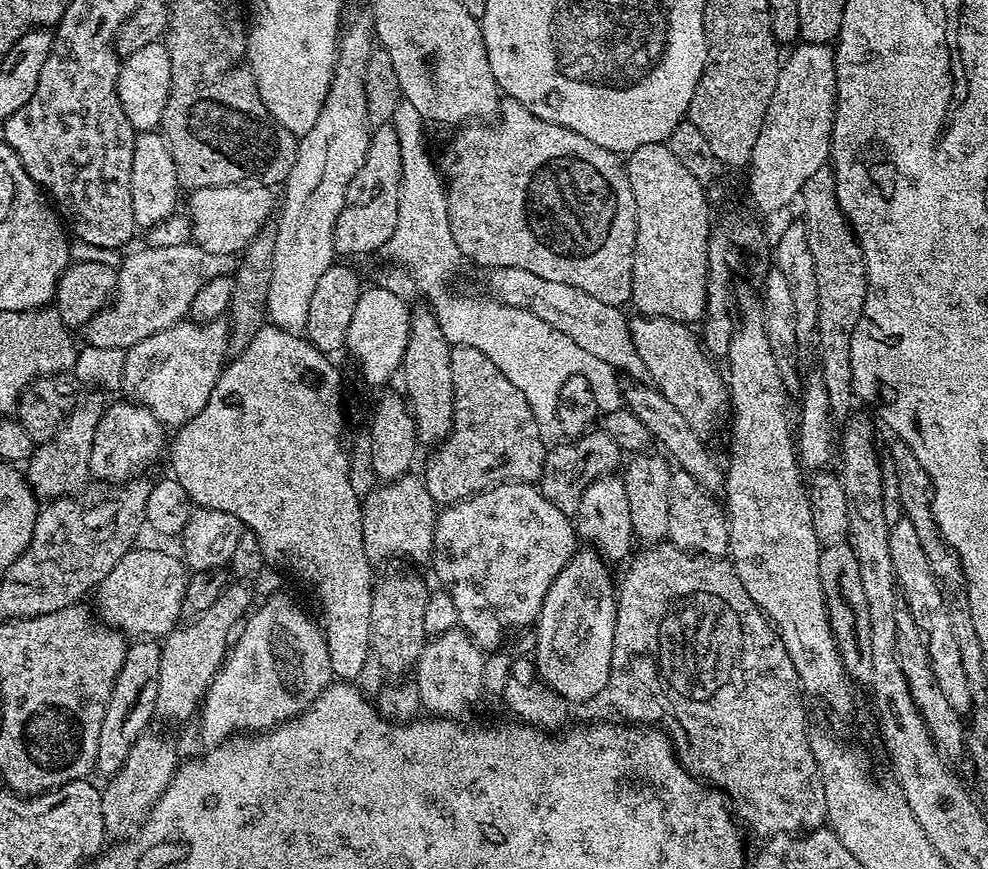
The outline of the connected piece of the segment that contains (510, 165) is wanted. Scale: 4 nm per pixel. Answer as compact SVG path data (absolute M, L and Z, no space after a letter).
M511 98L501 103L498 119L495 122L472 122L461 127L460 130L461 132L449 142L448 149L444 152L442 176L446 181L450 234L454 234L454 242L458 246L461 257L465 261L473 260L474 263L481 264L484 270L498 267L530 270L531 273L538 274L547 281L562 282L567 286L586 291L591 297L598 298L600 302L609 303L610 306L619 308L627 305L632 299L632 271L636 249L636 203L634 194L630 190L628 169L622 163L621 157L615 152L590 142L590 138L582 138L582 134L574 134L574 130L566 126L558 126L554 122L546 122L530 114L526 106L522 106L517 100Z

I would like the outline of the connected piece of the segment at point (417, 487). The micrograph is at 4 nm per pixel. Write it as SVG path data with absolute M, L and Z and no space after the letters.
M409 474L400 480L381 483L367 497L363 497L360 513L362 514L362 546L368 563L379 566L383 560L392 560L401 556L404 560L427 561L432 555L434 530L438 506L430 498L423 479L419 475Z

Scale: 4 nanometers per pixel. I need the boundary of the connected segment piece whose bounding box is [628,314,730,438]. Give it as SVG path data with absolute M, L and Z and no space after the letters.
M633 315L628 321L629 336L635 350L642 358L647 379L652 387L659 389L673 406L690 422L690 426L705 438L730 412L730 393L725 377L715 368L713 357L703 343L691 332L687 323L671 320L665 316Z

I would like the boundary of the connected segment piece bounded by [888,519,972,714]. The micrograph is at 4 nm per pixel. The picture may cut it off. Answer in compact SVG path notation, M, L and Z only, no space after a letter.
M902 519L890 528L890 562L894 564L896 587L903 603L908 605L914 622L928 642L930 666L934 668L936 685L942 689L946 702L954 706L961 714L971 713L972 695L966 682L966 670L962 670L962 654L958 654L958 642L954 630L950 626L950 614L946 610L946 602L942 602L942 594L938 590L938 582L934 582L934 574L930 574L930 566L926 562L926 554L922 554L922 546L918 543L918 534L908 520Z

